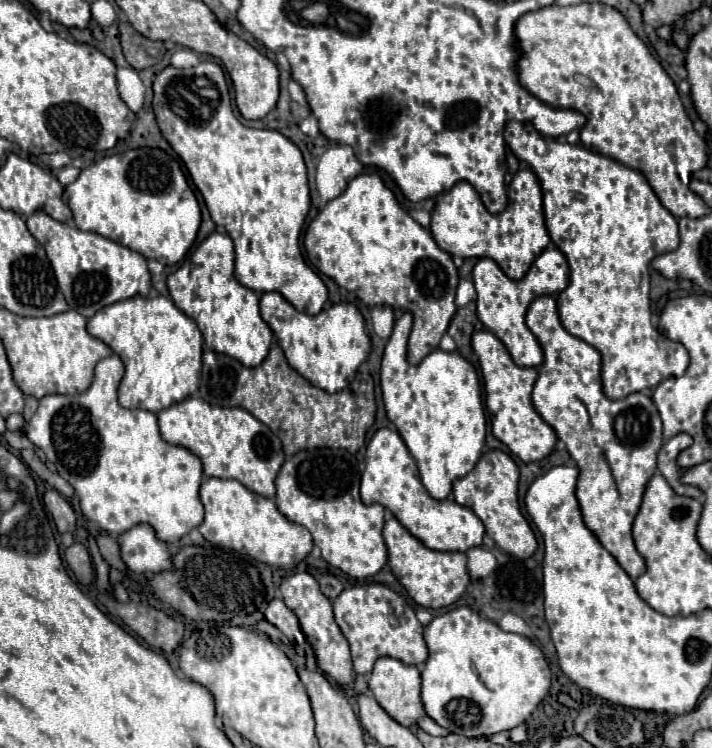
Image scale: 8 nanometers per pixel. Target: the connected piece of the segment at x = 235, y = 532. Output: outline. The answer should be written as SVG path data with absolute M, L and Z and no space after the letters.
M204 478L200 486L200 500L204 504L206 518L198 526L198 530L208 542L216 546L236 550L258 562L278 566L284 570L294 568L312 550L312 534L304 526L290 522L276 508L274 500L248 490L238 480Z

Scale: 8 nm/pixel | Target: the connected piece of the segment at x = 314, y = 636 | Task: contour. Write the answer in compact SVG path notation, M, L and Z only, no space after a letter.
M292 574L288 578L282 580L280 584L280 592L282 592L282 600L288 608L292 608L300 620L302 632L306 634L308 642L314 648L316 660L320 664L320 668L332 676L338 684L346 686L354 680L354 668L352 668L352 656L350 656L350 646L348 640L344 638L344 634L340 632L338 624L334 622L334 614L332 614L332 602L320 592L318 582L310 576L310 574Z

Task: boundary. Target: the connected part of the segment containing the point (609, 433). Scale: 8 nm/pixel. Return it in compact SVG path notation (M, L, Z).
M540 296L530 304L528 314L526 314L526 324L532 330L532 334L538 338L544 350L544 364L538 368L540 376L532 392L534 408L556 430L558 438L566 444L570 456L578 464L580 476L578 476L578 486L576 486L576 498L580 502L584 522L598 536L602 546L618 560L618 564L626 570L626 574L630 578L638 578L646 570L646 562L634 546L632 522L642 504L642 478L644 478L644 490L646 490L648 480L656 472L656 456L662 446L660 414L652 398L642 392L630 394L628 398L622 398L622 400L610 400L604 394L602 380L600 380L600 370L602 370L600 352L594 346L586 344L584 340L564 330L558 316L556 300L552 296Z

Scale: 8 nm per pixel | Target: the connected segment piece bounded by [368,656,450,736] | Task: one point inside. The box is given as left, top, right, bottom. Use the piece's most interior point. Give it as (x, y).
(396, 686)

